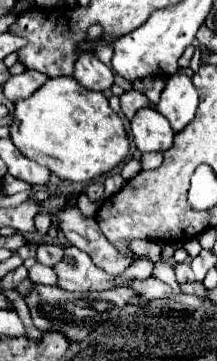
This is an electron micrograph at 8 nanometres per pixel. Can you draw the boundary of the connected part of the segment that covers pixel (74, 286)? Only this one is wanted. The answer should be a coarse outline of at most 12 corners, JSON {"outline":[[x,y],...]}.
{"outline":[[77,247],[53,265],[65,291],[113,289],[113,277]]}

